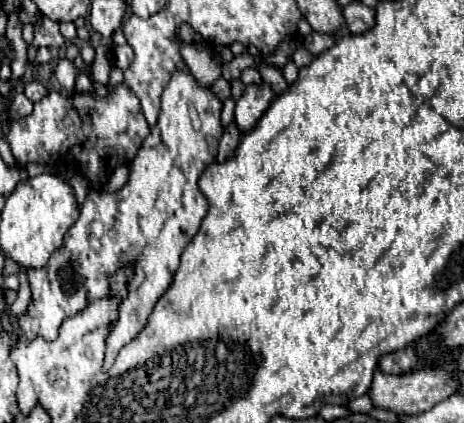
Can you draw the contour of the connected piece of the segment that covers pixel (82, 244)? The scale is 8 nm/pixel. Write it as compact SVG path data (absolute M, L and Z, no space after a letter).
M177 70L171 76L171 82L163 90L161 96L161 114L157 124L150 129L149 136L143 140L141 150L137 150L133 162L129 164L129 180L125 186L113 194L87 194L87 200L81 206L79 220L67 232L63 244L49 258L49 262L41 270L33 270L29 274L31 284L31 302L27 310L19 316L19 326L25 338L33 340L37 336L47 342L55 340L59 334L59 326L65 318L81 312L90 299L111 298L109 278L121 268L131 266L133 276L127 282L127 298L119 304L119 318L109 326L109 334L105 338L105 364L103 370L109 370L119 354L119 350L129 344L149 322L149 314L157 300L171 286L173 276L179 268L179 258L189 244L189 240L197 234L201 220L207 214L207 200L199 190L199 178L203 170L216 159L219 138L221 138L221 102L215 98L211 88L201 86L189 72Z

